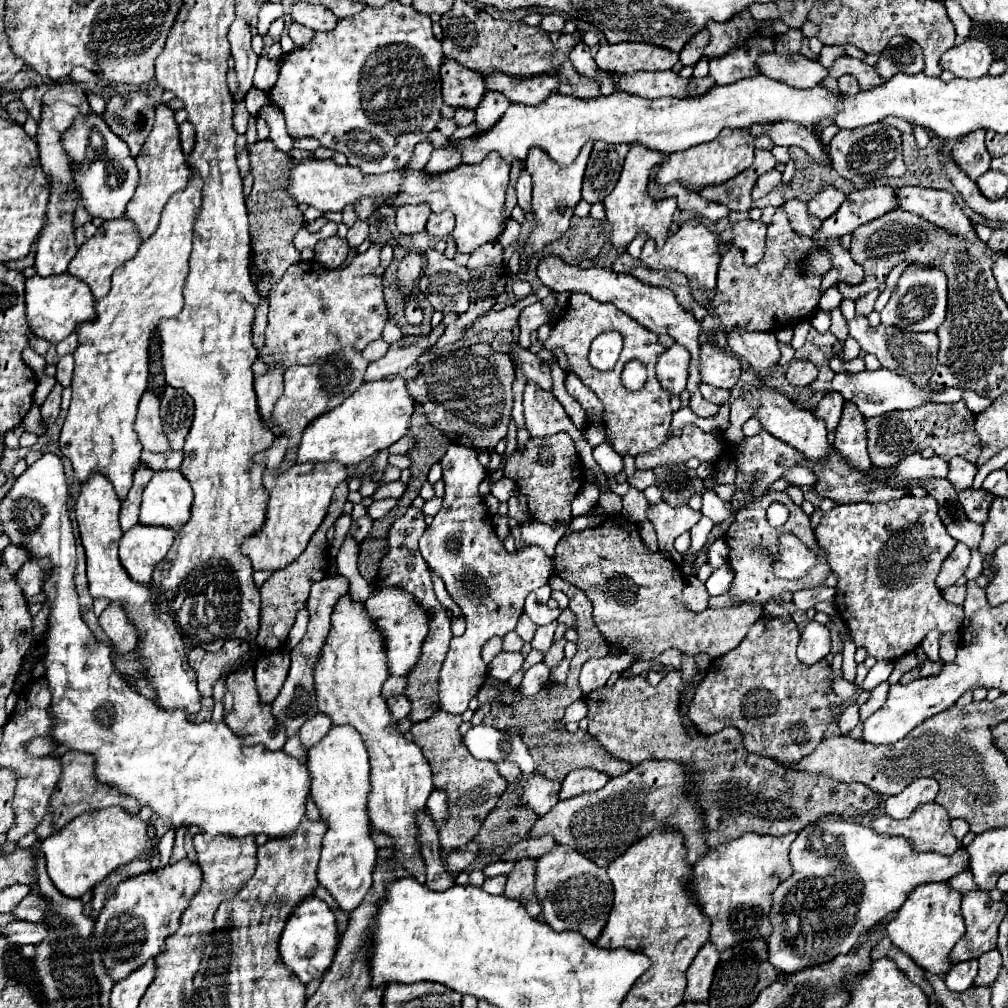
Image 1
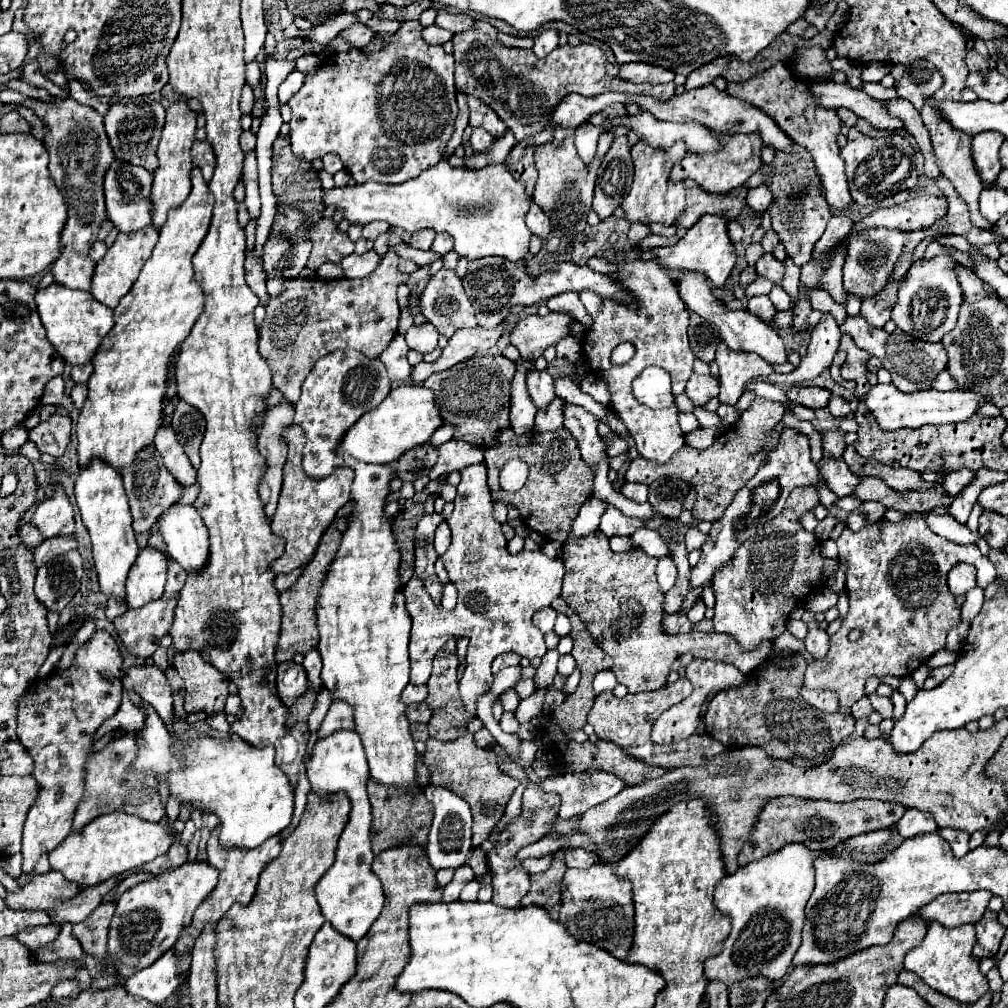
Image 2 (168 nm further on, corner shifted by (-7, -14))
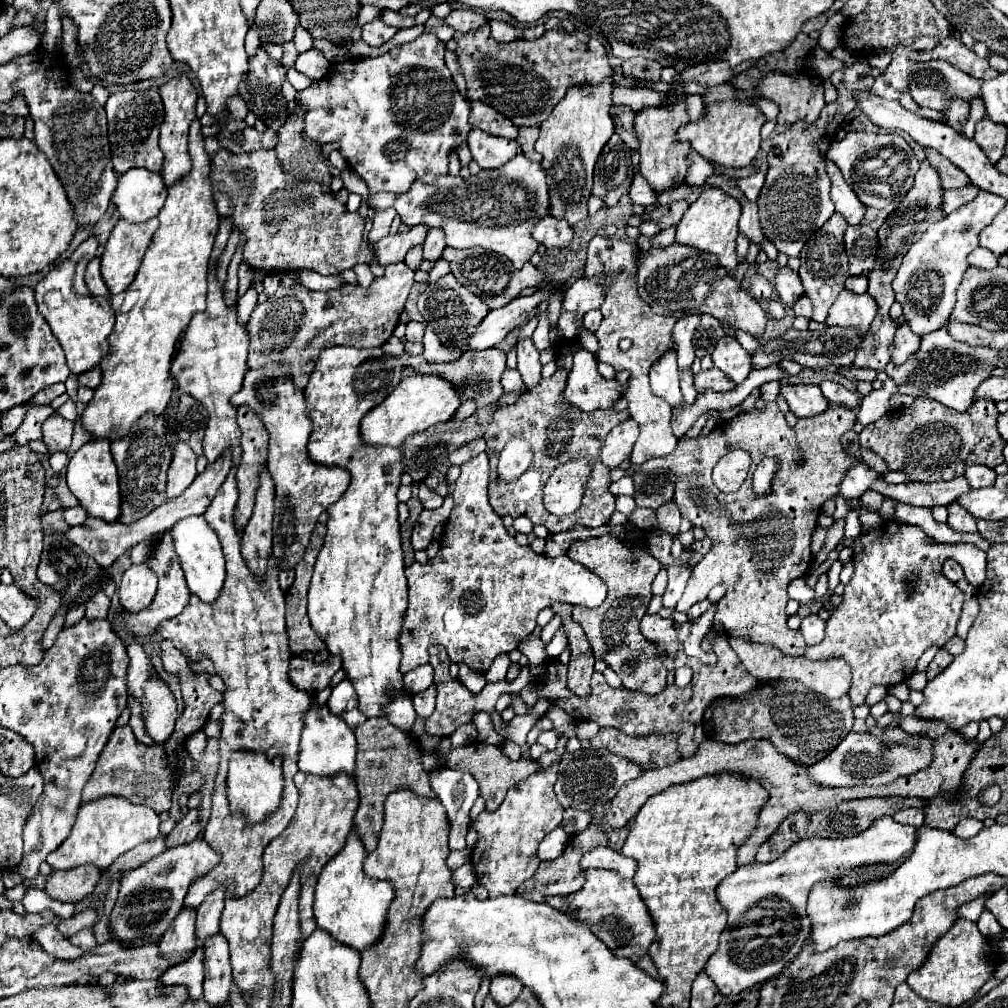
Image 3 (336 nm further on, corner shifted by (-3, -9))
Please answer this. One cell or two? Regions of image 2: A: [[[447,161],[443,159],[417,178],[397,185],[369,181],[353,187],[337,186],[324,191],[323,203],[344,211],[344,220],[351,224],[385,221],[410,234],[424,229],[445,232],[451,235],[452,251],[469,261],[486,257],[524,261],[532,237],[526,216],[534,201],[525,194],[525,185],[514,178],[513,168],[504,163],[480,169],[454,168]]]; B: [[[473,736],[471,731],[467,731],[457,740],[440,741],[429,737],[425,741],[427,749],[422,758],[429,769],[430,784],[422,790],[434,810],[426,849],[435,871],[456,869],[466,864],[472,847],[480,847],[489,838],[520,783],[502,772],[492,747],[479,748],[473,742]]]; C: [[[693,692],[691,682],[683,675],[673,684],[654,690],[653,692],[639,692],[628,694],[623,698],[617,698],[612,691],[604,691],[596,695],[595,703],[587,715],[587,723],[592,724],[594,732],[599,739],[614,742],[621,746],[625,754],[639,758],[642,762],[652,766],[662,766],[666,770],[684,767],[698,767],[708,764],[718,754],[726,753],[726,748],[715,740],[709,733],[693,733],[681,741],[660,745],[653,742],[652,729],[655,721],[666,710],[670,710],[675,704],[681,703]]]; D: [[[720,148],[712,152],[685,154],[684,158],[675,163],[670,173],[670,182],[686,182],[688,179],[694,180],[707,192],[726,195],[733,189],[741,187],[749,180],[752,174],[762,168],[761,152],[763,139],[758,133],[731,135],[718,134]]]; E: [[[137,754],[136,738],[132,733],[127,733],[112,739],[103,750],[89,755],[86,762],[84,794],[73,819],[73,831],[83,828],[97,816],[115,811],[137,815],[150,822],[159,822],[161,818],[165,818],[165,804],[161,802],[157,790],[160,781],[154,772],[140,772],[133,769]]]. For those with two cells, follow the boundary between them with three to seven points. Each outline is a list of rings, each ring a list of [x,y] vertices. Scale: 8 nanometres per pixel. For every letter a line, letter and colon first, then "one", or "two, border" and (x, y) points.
A: one
B: two, border (430, 783), (450, 789), (454, 793), (459, 794), (468, 804), (472, 818), (472, 846)
C: one
D: one
E: one

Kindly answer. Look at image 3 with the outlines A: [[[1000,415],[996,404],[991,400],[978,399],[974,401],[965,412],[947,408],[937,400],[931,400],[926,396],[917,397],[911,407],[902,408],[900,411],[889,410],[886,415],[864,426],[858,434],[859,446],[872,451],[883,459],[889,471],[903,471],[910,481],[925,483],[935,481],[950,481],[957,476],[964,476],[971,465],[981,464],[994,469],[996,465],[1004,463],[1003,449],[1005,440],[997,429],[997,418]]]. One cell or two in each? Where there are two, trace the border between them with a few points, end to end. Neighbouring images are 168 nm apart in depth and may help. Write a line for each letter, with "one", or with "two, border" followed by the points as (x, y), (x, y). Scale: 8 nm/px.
A: one

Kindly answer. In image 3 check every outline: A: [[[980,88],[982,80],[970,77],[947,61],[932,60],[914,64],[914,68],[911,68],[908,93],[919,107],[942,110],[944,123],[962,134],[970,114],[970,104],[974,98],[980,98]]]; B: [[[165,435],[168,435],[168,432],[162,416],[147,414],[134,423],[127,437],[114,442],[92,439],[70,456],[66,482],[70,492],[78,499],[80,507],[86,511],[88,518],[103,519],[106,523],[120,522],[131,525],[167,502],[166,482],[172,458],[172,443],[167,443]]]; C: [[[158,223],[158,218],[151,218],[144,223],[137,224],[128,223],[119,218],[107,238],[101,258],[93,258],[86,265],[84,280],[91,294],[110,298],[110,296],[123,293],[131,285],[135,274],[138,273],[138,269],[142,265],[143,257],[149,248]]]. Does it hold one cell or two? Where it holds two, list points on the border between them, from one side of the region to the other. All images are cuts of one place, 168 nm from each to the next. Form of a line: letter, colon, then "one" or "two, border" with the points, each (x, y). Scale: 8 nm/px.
A: two, border (970, 102), (956, 98), (941, 109)
B: two, border (110, 442), (109, 449), (117, 469), (119, 491), (121, 493), (119, 521)
C: two, border (100, 259), (100, 275), (110, 295)

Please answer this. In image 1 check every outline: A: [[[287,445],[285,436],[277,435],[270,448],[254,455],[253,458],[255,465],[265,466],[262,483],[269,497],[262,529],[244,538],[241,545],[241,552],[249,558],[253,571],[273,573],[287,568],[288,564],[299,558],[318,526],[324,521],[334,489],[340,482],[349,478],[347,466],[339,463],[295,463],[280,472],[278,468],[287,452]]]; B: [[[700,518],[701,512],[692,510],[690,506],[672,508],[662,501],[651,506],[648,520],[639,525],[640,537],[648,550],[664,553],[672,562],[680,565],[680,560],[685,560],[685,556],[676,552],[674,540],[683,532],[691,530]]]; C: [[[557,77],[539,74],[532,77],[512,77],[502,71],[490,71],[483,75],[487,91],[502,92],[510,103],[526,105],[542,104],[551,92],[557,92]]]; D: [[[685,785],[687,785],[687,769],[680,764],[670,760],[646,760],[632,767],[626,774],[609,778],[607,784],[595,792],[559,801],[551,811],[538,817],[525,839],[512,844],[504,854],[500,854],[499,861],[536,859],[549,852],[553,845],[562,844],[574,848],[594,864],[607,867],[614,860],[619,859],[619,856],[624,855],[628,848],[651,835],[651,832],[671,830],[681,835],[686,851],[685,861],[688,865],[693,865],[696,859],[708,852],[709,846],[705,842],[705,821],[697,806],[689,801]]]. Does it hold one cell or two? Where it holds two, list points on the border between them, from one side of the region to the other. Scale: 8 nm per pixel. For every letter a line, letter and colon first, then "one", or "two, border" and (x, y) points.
A: one
B: two, border (648, 519), (655, 529), (659, 550)
C: one
D: two, border (526, 838), (540, 837), (548, 834), (557, 843)

